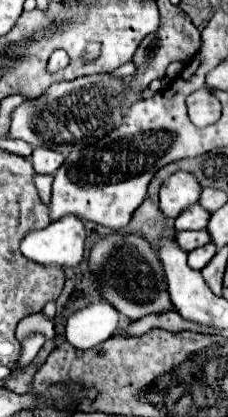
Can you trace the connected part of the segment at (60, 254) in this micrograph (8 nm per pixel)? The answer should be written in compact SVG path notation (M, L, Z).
M64 215L44 229L34 229L20 241L24 257L44 265L76 267L84 257L86 231L78 217Z

